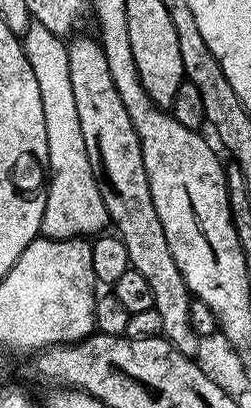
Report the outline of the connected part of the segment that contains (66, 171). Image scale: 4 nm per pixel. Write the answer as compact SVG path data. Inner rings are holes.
M30 21L29 30L23 36L23 45L27 64L31 64L31 72L35 72L35 80L39 84L39 96L43 100L43 124L47 124L49 165L41 234L55 240L100 235L110 225L109 213L103 204L97 177L93 175L87 144L83 144L83 128L79 128L66 39L51 32L51 28L43 28L43 24Z

